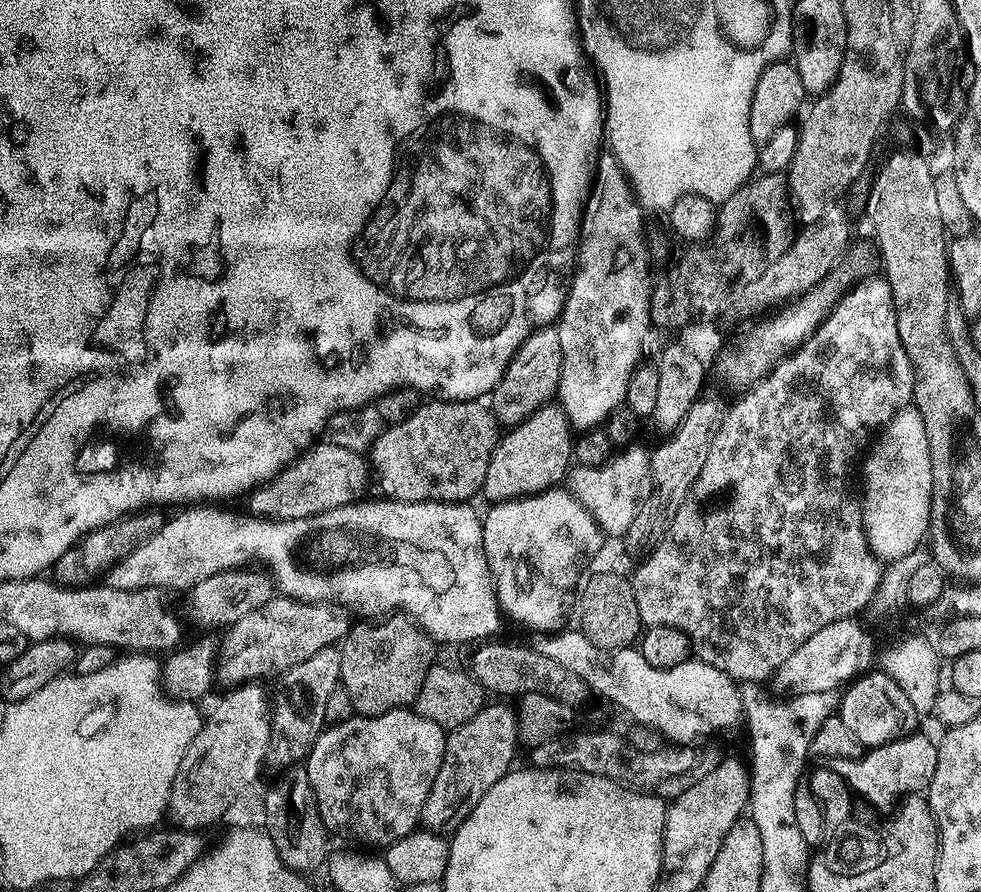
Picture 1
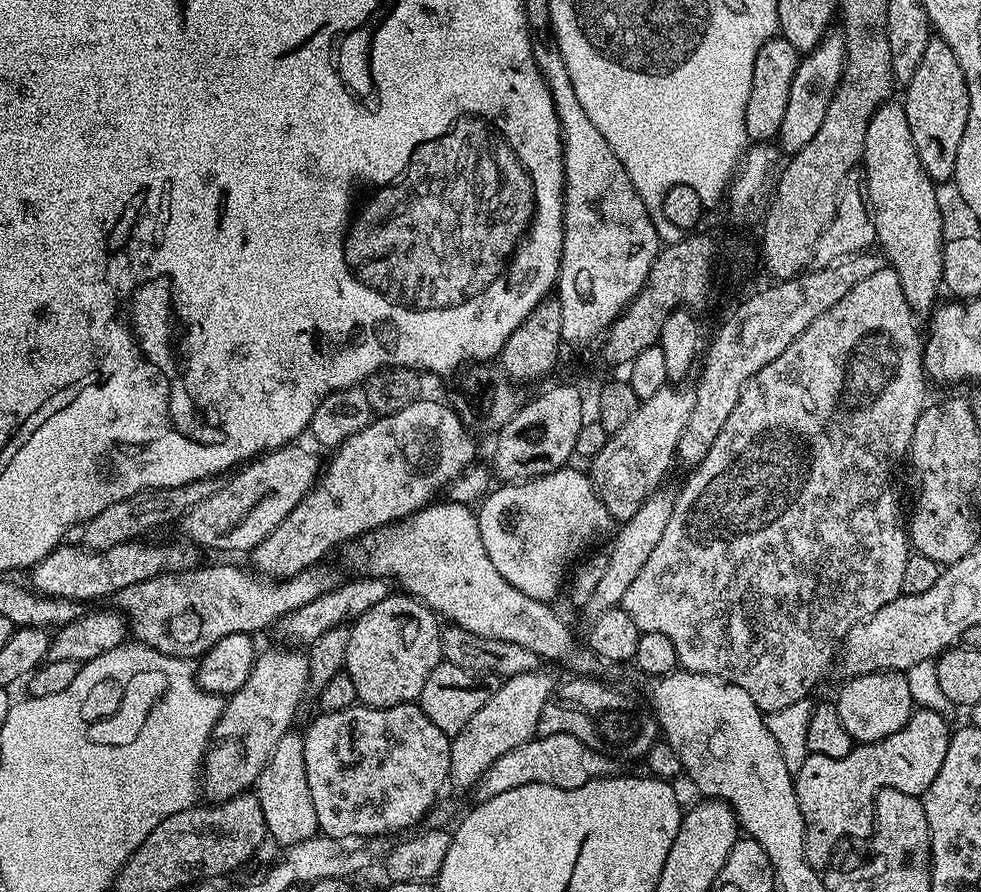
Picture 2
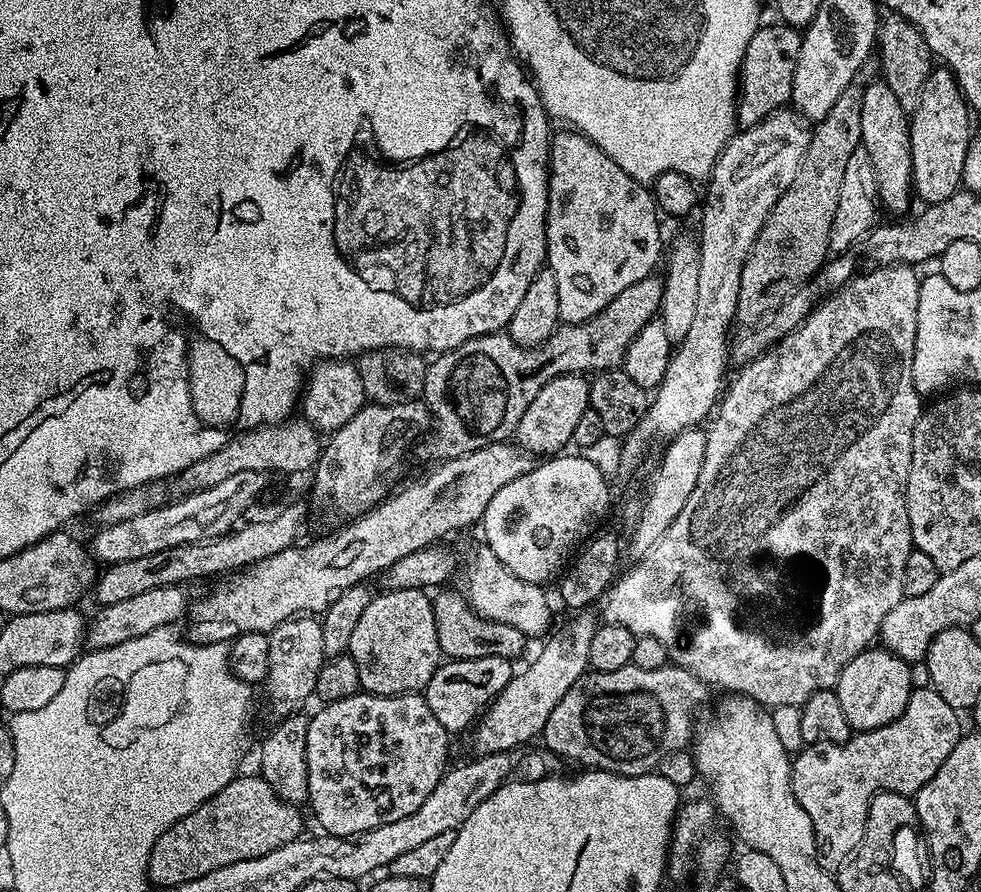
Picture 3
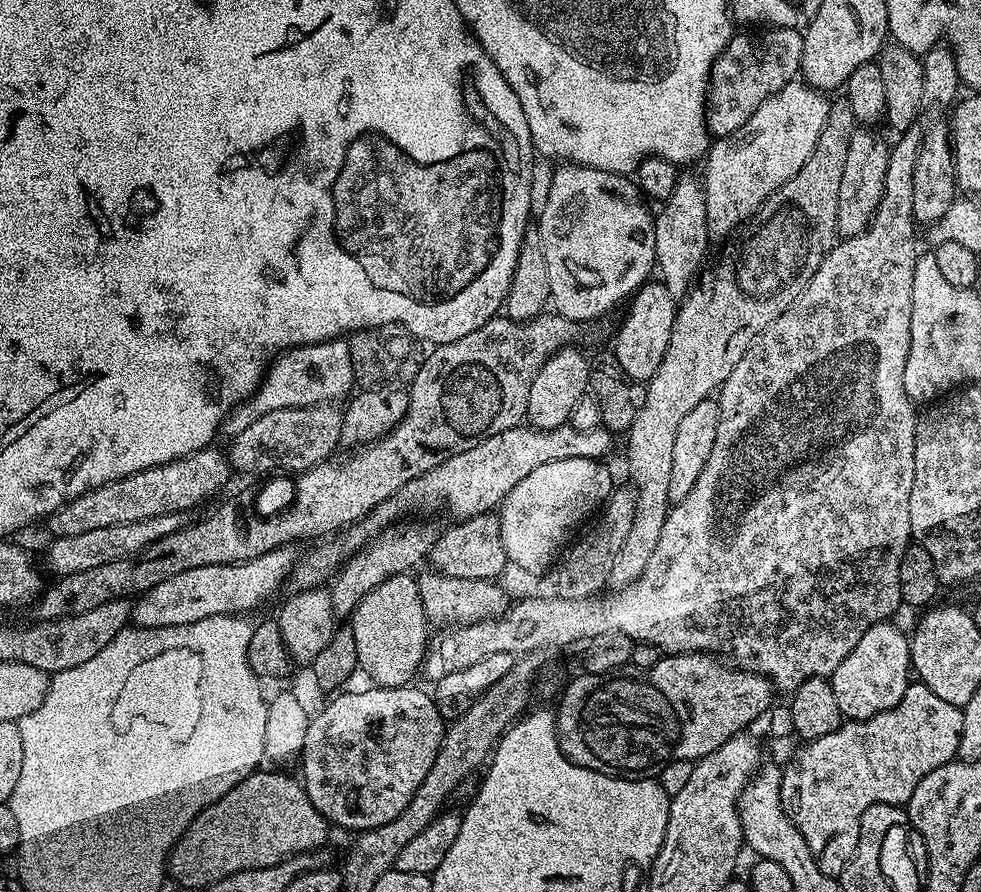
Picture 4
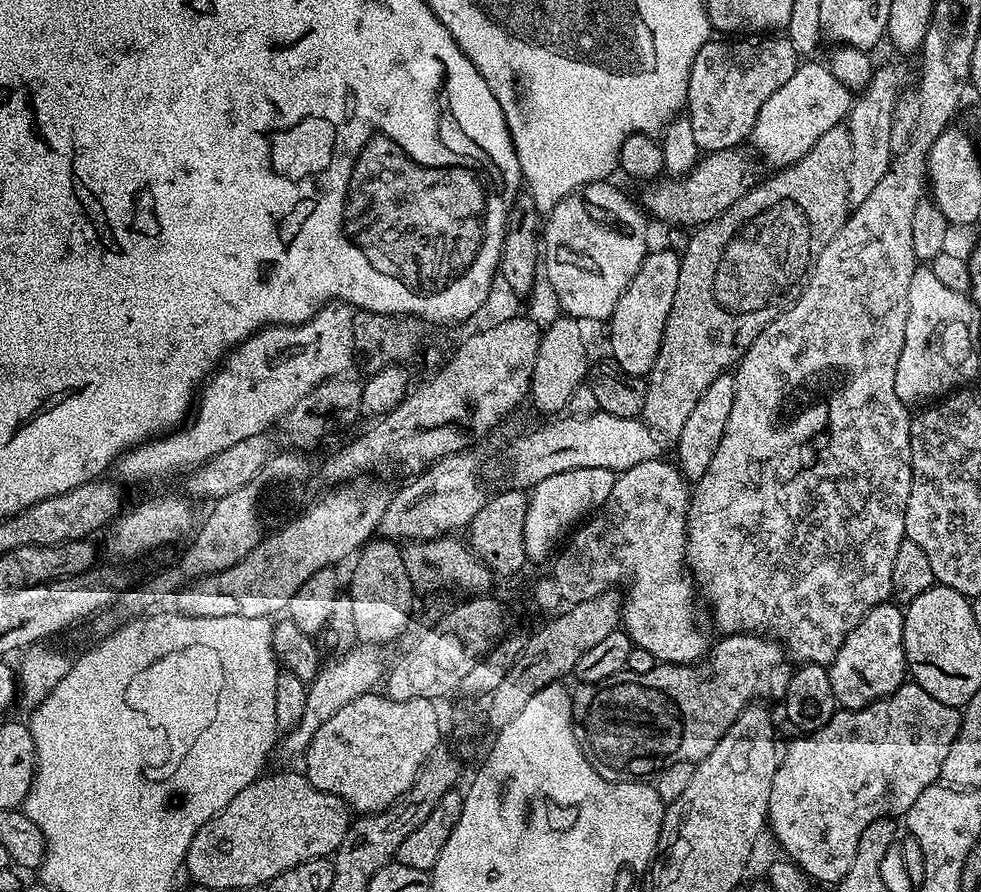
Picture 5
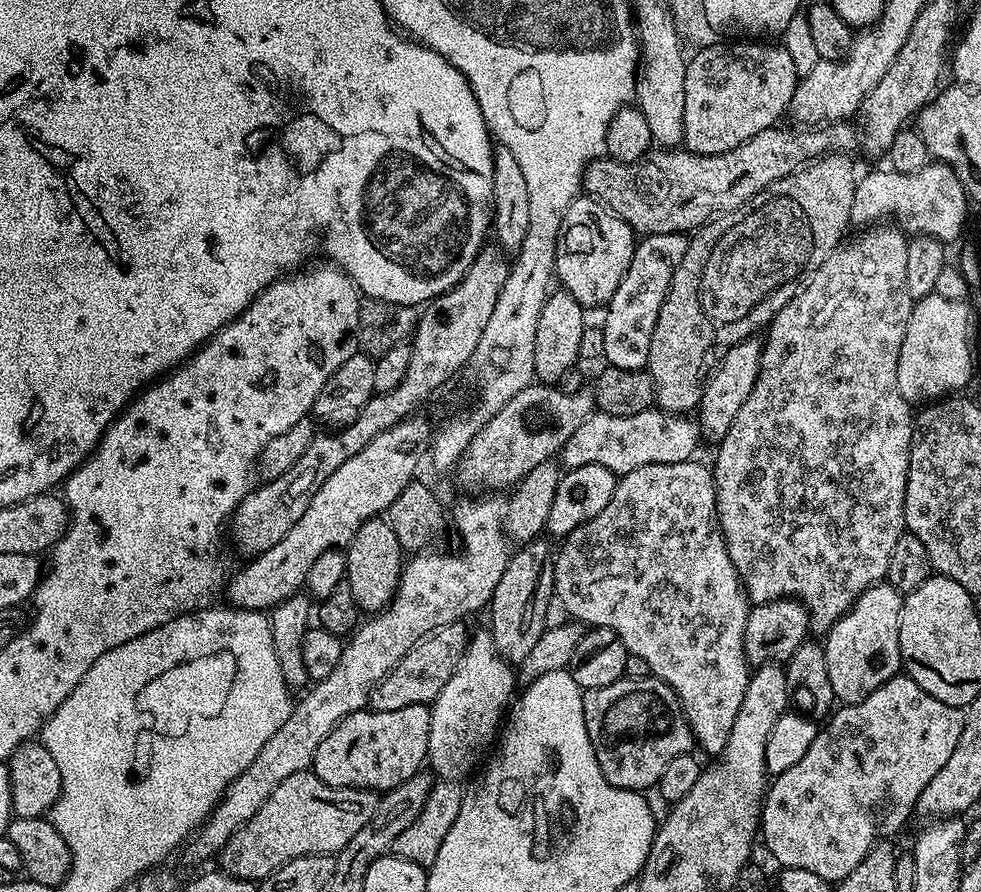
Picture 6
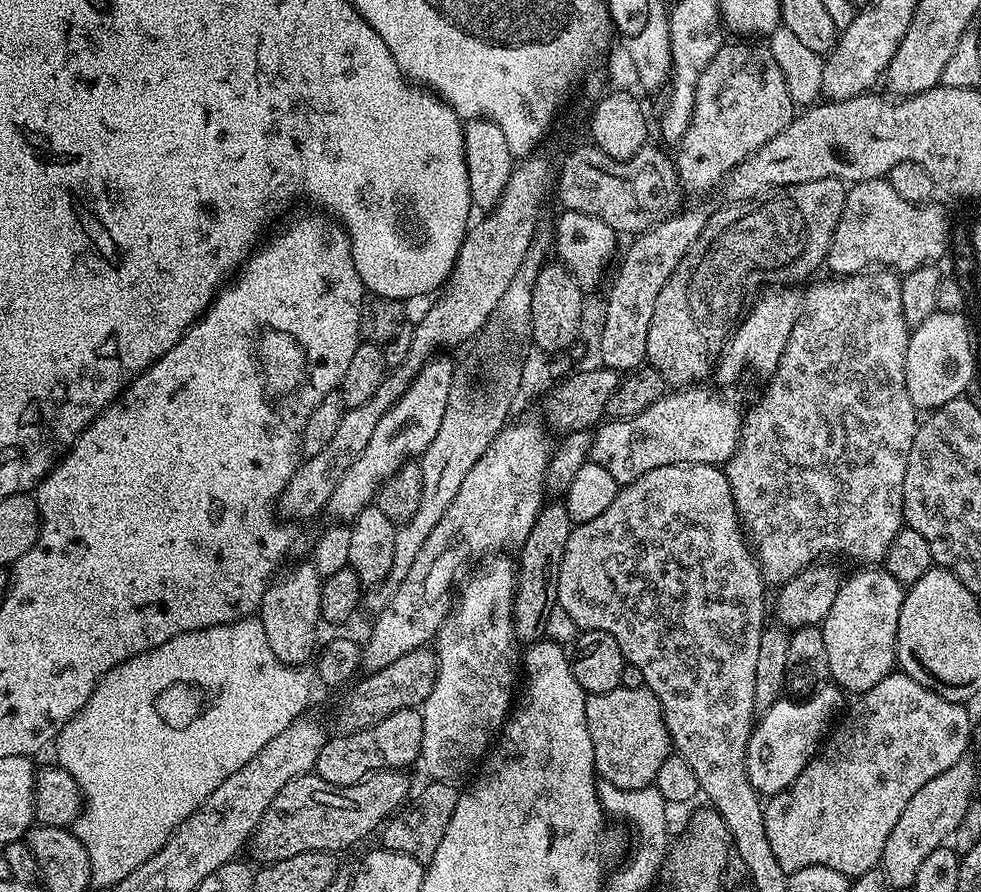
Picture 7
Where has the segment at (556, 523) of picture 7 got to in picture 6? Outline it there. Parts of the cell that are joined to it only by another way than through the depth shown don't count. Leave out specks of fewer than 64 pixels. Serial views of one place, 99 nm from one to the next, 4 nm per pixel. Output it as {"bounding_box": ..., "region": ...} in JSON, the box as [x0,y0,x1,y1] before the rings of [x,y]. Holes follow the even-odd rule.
{"bounding_box":[490,538,556,666],"region":[[[537,538],[523,545],[508,557],[506,570],[492,595],[490,613],[492,641],[498,654],[509,664],[518,666],[534,650],[538,638],[542,638],[546,627],[546,606],[551,602],[556,583],[554,582],[554,548],[544,538]]]}

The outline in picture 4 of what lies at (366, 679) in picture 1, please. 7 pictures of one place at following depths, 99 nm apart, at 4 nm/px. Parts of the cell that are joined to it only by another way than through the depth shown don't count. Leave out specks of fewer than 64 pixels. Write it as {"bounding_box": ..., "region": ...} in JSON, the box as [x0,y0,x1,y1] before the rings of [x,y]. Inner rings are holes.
{"bounding_box":[350,574,430,688],"region":[[[412,574],[391,576],[370,590],[358,602],[350,617],[354,647],[358,650],[358,668],[381,688],[402,688],[413,683],[412,675],[421,671],[424,653],[430,643],[430,625],[422,610],[417,577]]]}

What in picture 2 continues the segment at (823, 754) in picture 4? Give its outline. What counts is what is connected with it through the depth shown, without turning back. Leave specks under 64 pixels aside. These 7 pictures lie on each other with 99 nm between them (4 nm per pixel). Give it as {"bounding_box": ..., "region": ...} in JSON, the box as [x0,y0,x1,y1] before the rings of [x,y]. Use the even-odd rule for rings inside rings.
{"bounding_box":[796,708,952,873],"region":[[[916,708],[913,711],[912,717],[908,719],[906,722],[906,726],[902,726],[902,730],[898,730],[898,734],[890,734],[890,738],[882,738],[878,742],[870,742],[869,744],[861,744],[857,743],[850,754],[846,754],[846,758],[826,758],[825,756],[812,756],[810,762],[806,762],[802,767],[800,767],[798,776],[799,779],[802,778],[804,781],[799,781],[796,784],[796,797],[798,798],[798,806],[802,810],[802,818],[804,819],[804,853],[806,854],[806,862],[810,862],[810,866],[814,869],[815,872],[823,873],[824,869],[828,867],[829,864],[832,863],[834,857],[837,855],[838,847],[836,848],[836,843],[839,842],[843,836],[852,836],[856,832],[856,808],[860,808],[863,804],[871,805],[873,803],[875,794],[879,788],[893,788],[894,790],[902,790],[902,794],[910,794],[911,796],[923,797],[924,791],[930,786],[930,782],[934,782],[934,778],[938,778],[938,770],[942,770],[942,762],[946,762],[946,750],[948,749],[948,744],[952,741],[952,732],[950,731],[950,727],[948,728],[949,721],[942,714],[938,714],[934,710],[930,710],[929,708]]]}

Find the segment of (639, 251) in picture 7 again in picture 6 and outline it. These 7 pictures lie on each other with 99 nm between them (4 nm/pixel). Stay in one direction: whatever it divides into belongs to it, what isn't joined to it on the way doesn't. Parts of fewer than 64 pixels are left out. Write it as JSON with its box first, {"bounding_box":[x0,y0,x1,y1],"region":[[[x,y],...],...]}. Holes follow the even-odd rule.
{"bounding_box":[604,232,689,370],"region":[[[682,232],[674,234],[654,234],[645,236],[639,241],[630,258],[628,272],[618,282],[618,290],[614,290],[604,312],[604,356],[609,365],[622,370],[647,369],[650,354],[650,338],[654,338],[654,325],[658,322],[658,310],[662,310],[662,302],[666,302],[666,294],[670,290],[670,282],[674,278],[674,270],[678,270],[678,262],[688,249],[689,237]]]}

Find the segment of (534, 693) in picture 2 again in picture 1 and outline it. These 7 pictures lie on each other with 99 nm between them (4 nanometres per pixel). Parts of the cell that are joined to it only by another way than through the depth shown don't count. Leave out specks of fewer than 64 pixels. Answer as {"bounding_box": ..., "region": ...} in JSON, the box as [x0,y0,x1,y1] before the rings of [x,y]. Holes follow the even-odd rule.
{"bounding_box":[420,703,520,834],"region":[[[485,703],[484,708],[478,710],[478,714],[474,714],[474,718],[470,718],[470,722],[453,728],[447,733],[442,766],[438,770],[438,778],[434,778],[434,786],[430,786],[426,806],[420,815],[423,827],[427,831],[441,834],[455,832],[458,826],[462,826],[462,822],[466,822],[470,810],[474,810],[474,806],[478,806],[478,802],[482,802],[482,794],[486,794],[486,790],[490,790],[490,786],[494,786],[494,782],[498,782],[498,778],[505,776],[513,767],[512,759],[515,758],[516,748],[518,749],[520,744],[518,712],[513,705],[512,708],[508,705],[511,703],[496,703],[500,704]]]}

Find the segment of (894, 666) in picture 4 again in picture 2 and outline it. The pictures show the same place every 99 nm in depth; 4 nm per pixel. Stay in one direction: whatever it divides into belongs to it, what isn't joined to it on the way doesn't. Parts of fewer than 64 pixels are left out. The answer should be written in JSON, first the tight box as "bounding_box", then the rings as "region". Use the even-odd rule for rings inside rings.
{"bounding_box":[834,672,914,744],"region":[[[871,672],[865,676],[854,676],[843,681],[840,693],[834,697],[838,718],[850,733],[853,741],[861,744],[878,742],[898,734],[902,726],[912,717],[914,705],[907,675],[899,672]]]}

